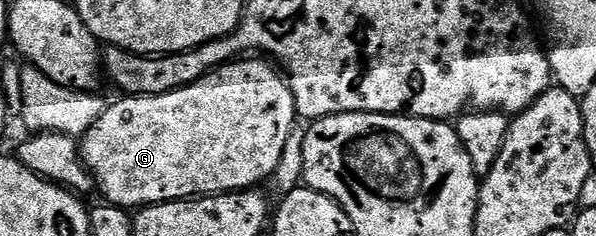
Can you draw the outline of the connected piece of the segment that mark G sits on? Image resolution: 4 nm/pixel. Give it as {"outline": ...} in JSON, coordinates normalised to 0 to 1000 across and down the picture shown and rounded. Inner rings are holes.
{"outline":[[[416,237],[383,263],[326,356],[277,398],[201,407],[195,436],[178,449],[174,483],[133,589],[131,614],[134,674],[153,737],[159,801],[174,818],[176,860],[240,881],[267,856],[305,856],[331,831],[435,792],[435,771],[455,758],[466,712],[480,593],[498,530],[485,335],[455,258]]]}

